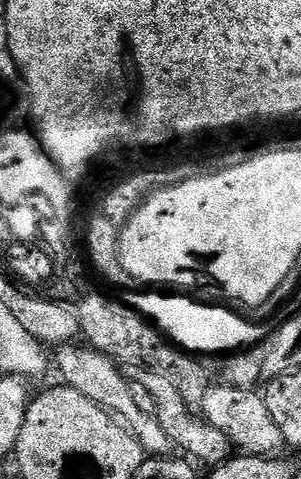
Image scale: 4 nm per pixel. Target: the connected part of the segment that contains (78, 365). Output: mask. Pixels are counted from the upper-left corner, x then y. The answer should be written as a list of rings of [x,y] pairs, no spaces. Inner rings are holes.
[[[69,341],[55,348],[54,367],[60,370],[63,386],[78,389],[82,397],[90,397],[94,405],[112,412],[126,424],[129,431],[142,445],[145,456],[164,457],[173,450],[170,437],[166,437],[166,432],[162,430],[162,425],[158,425],[155,415],[142,413],[138,409],[138,404],[134,401],[134,396],[130,394],[132,383],[127,378],[120,376],[121,368],[115,359],[106,357],[101,351],[96,351],[91,345],[79,347],[79,342]]]

